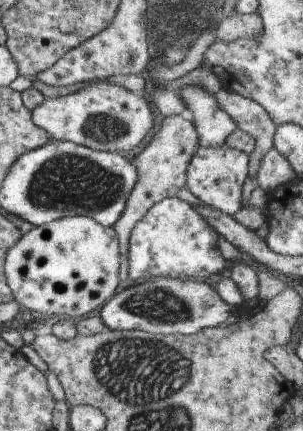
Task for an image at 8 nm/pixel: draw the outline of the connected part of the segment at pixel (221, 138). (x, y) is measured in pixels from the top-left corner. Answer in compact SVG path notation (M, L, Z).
M183 85L179 93L187 93L183 103L190 112L187 119L195 128L198 145L203 147L225 144L225 137L237 130L224 109L216 102L216 97L197 85Z

